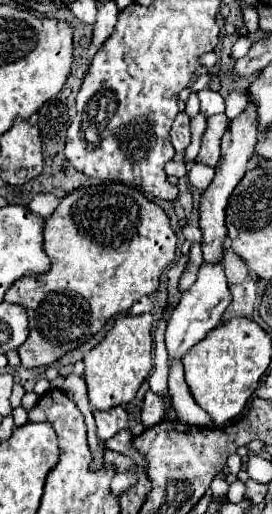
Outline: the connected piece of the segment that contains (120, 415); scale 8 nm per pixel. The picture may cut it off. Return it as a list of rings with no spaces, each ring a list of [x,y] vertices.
[[[115,406],[107,412],[93,412],[95,414],[95,424],[97,424],[97,436],[105,442],[109,438],[113,438],[119,430],[127,428],[127,412],[121,406]]]

